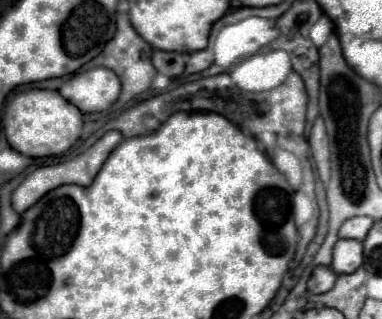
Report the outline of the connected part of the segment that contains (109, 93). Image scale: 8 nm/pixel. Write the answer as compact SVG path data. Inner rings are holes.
M96 67L72 75L62 87L60 95L72 101L82 113L106 111L120 95L120 79L106 67Z

